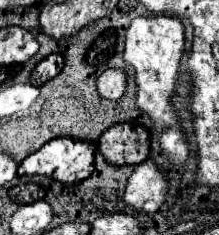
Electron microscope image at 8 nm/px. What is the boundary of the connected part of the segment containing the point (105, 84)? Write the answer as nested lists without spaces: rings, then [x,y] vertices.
[[[107,68],[97,78],[97,90],[101,98],[107,100],[119,100],[127,90],[127,74],[125,68]]]

